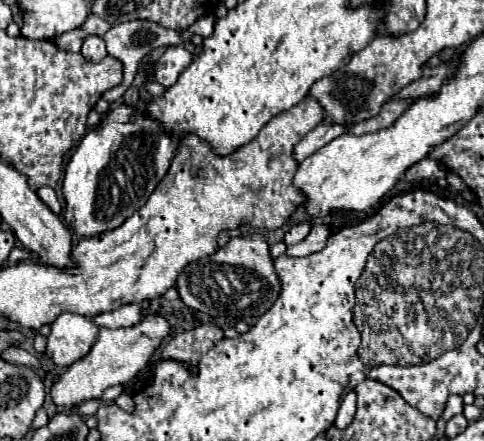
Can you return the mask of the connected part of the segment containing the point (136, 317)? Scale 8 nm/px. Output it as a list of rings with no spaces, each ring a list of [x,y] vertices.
[[[128,303],[122,305],[114,311],[102,313],[96,317],[96,325],[98,327],[110,327],[110,329],[118,329],[118,327],[132,327],[142,319],[142,311],[138,303]]]

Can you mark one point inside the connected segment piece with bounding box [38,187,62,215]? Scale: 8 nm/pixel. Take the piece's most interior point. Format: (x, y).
(47, 195)

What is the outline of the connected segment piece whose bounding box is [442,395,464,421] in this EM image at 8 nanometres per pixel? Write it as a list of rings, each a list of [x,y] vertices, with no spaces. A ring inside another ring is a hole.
[[[452,395],[450,399],[448,399],[448,403],[446,403],[446,409],[444,409],[444,421],[448,421],[450,417],[454,417],[456,413],[462,413],[462,407],[464,407],[464,403],[462,403],[462,397],[460,395]]]

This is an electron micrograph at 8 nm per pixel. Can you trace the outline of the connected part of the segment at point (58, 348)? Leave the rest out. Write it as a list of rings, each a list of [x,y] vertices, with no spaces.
[[[62,313],[52,323],[46,355],[56,367],[70,367],[72,363],[88,355],[96,337],[98,327],[90,319],[74,313]]]

